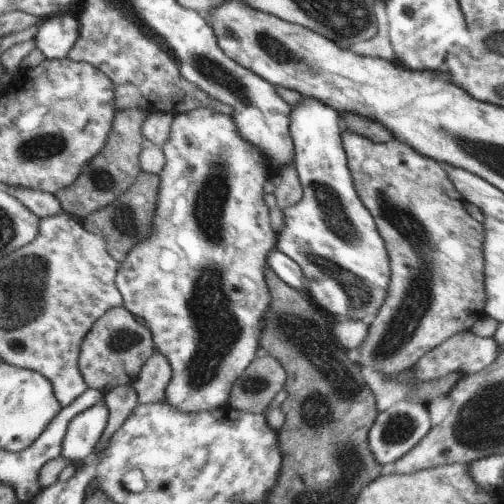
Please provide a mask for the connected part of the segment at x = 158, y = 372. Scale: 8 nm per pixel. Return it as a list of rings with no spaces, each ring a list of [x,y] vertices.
[[[158,351],[146,362],[136,382],[132,382],[140,404],[154,404],[164,400],[172,374],[169,359]]]

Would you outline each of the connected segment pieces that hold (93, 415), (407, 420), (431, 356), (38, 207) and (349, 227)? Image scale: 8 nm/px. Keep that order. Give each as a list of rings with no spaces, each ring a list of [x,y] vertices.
[[[104,403],[80,411],[67,426],[61,455],[73,464],[82,464],[105,440],[104,429],[108,417],[109,410]]]
[[[399,401],[378,413],[378,418],[368,436],[370,448],[383,466],[392,464],[392,462],[398,462],[416,447],[420,440],[426,436],[428,430],[430,430],[430,416],[426,412],[426,408],[420,406],[420,403]]]
[[[471,330],[464,331],[446,339],[440,346],[434,347],[432,351],[418,359],[412,366],[413,376],[418,381],[427,383],[446,376],[454,376],[454,373],[462,376],[477,373],[492,365],[500,356],[500,352],[499,344],[492,337],[480,337]]]
[[[1,186],[7,193],[11,193],[22,204],[26,204],[40,220],[43,218],[61,215],[65,212],[62,208],[61,201],[52,193],[42,192],[38,189],[23,189],[22,187]]]
[[[304,97],[300,105],[292,107],[292,126],[289,129],[296,143],[293,166],[303,195],[294,206],[282,211],[284,226],[278,233],[277,249],[300,265],[305,276],[305,291],[330,312],[338,342],[346,350],[352,350],[361,346],[369,324],[377,318],[389,298],[390,283],[393,282],[389,254],[372,213],[357,195],[343,147],[346,128],[341,122],[341,115],[317,98]]]

